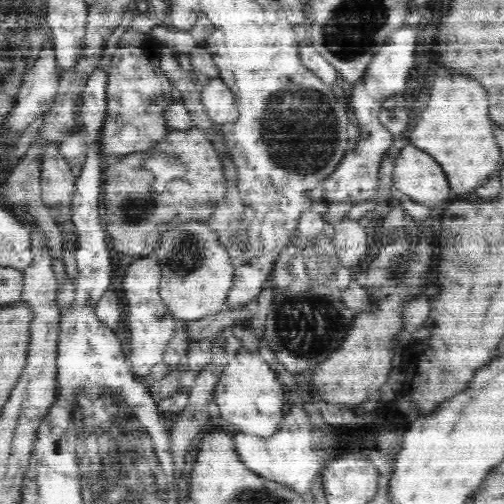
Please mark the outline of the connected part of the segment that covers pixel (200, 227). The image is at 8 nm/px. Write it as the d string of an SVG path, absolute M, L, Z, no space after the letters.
M190 220L162 232L158 262L162 266L160 296L170 313L184 320L198 320L206 314L226 308L236 269L228 246L220 244L218 233L207 221Z

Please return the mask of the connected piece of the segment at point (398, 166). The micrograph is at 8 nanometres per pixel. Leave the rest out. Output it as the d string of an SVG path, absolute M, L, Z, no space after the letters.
M412 145L402 148L394 158L393 188L400 190L416 204L430 209L450 204L450 185L440 166L426 152Z

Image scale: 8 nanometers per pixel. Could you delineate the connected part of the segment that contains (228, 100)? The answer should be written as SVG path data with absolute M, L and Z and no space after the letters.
M222 77L210 79L201 90L200 96L208 116L216 126L232 123L238 118L235 94Z

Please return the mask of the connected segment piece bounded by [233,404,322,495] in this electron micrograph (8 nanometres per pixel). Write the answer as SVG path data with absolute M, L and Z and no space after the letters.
M302 404L296 406L285 414L283 422L278 428L276 434L268 437L260 437L252 434L237 432L233 436L235 442L235 448L238 448L238 454L242 456L242 460L246 462L246 466L270 480L276 480L282 484L288 485L296 492L304 495L310 491L314 478L319 474L320 469L320 451L313 450L312 446L312 434L310 432L309 417L307 416Z

